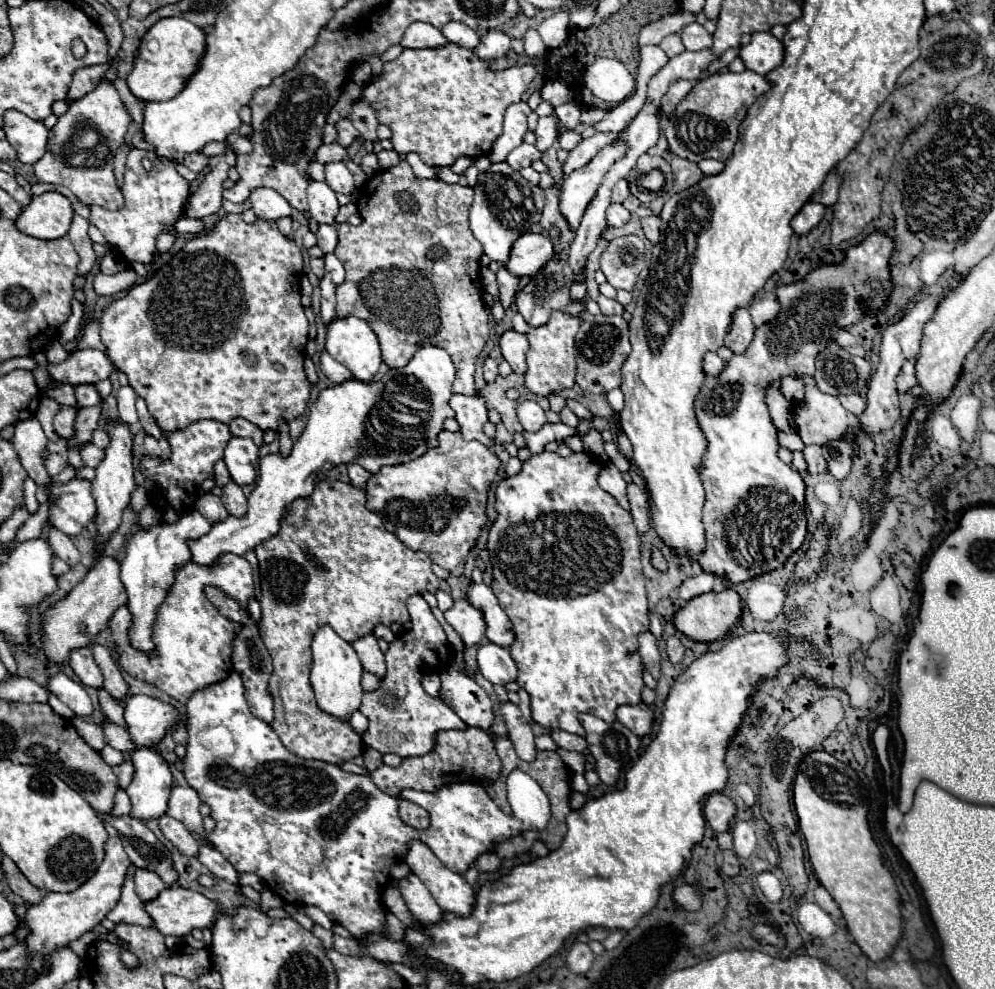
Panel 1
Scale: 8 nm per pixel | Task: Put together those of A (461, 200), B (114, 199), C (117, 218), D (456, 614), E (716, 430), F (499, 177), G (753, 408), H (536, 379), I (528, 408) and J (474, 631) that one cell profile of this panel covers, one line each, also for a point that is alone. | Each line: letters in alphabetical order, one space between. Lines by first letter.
A
B
C
D J
E G
F
H
I

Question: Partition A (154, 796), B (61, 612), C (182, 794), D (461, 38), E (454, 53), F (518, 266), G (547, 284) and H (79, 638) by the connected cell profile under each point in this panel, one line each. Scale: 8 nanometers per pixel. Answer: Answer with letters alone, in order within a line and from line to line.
A
B H
C
D
E
F
G

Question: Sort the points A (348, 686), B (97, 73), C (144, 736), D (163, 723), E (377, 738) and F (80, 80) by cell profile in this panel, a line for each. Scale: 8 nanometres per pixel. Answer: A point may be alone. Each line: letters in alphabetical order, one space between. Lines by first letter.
A
B F
C D
E

